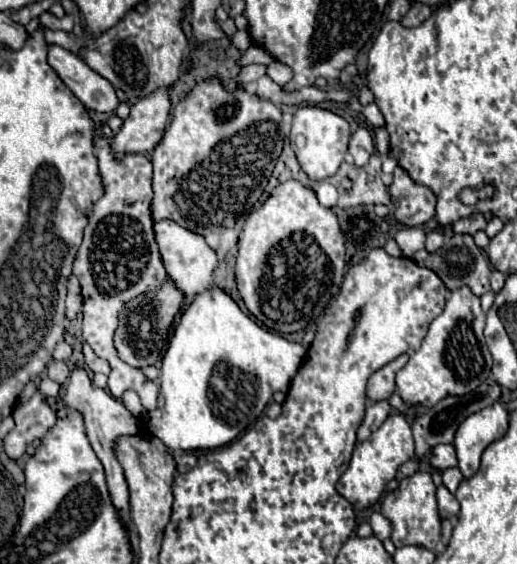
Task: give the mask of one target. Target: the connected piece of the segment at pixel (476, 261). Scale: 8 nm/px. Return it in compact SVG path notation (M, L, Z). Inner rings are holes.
M455 234L447 244L443 244L441 250L437 250L433 254L429 254L427 250L419 250L413 256L413 260L419 266L425 266L425 268L433 270L449 290L469 286L475 296L481 296L481 294L491 290L491 286L489 286L489 274L491 274L489 258L481 248L477 248L477 244L473 242L473 236L469 236L469 234Z

